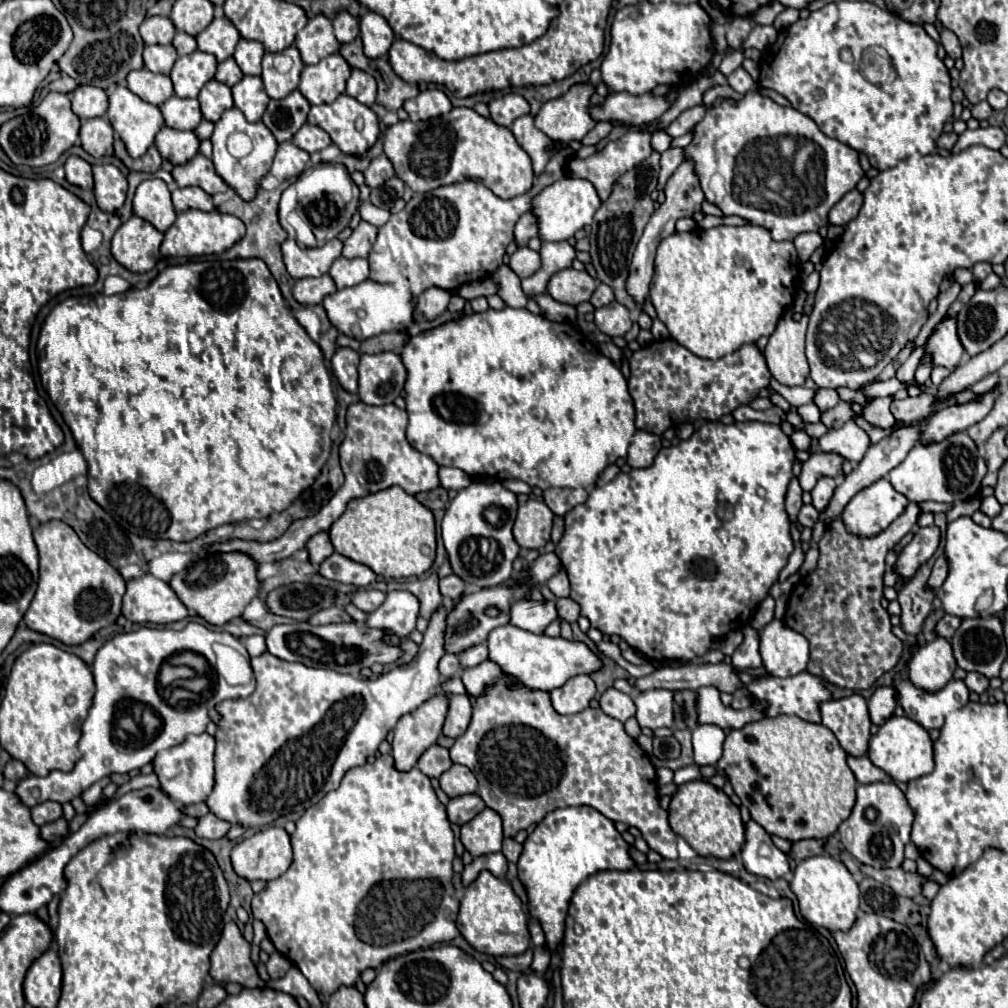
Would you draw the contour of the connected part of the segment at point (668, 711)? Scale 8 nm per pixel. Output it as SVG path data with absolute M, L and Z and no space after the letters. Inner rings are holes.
M667 689L643 691L633 701L637 707L635 717L641 727L649 729L673 727L673 691Z

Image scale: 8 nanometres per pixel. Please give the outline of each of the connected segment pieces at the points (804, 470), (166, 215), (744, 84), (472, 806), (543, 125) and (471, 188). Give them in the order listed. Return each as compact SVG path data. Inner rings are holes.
M817 451L817 453L811 453L811 457L803 463L801 467L801 475L799 475L799 483L801 483L801 489L803 491L811 491L817 483L819 477L843 477L843 461L845 457L839 455L839 453L823 453L823 451Z
M143 181L133 197L133 213L149 221L157 231L167 231L175 221L175 209L165 181Z
M743 67L735 69L727 79L729 79L729 87L737 93L749 93L755 89L755 81L751 79L751 75Z
M469 793L469 795L451 799L447 805L447 815L449 815L451 823L463 825L463 823L471 821L483 809L485 809L485 803L481 801L481 797L477 793Z
M573 85L563 97L547 101L535 117L535 125L553 141L581 141L595 121L589 117L593 85Z
M561 149L555 157L551 157L551 161L547 163L545 171L537 177L535 187L531 191L507 201L493 195L481 181L463 181L463 183L437 187L429 193L415 193L399 213L393 213L389 221L383 227L379 227L377 241L373 245L373 251L369 253L369 271L371 271L369 277L379 283L393 283L399 277L407 277L411 293L419 297L429 287L457 289L461 283L477 281L481 275L491 275L503 263L505 247L513 241L513 227L517 219L529 211L531 197L565 175L563 169L567 155L573 153L575 153L573 149Z

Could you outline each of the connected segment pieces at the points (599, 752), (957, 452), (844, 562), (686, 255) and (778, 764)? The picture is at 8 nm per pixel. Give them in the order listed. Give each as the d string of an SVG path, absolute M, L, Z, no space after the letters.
M499 675L497 683L487 685L485 693L473 703L473 719L467 731L455 739L449 753L453 763L465 765L475 773L479 795L487 807L495 809L503 819L505 837L515 837L517 831L539 823L547 813L559 807L589 805L611 821L637 827L653 851L661 853L665 859L677 859L677 835L669 827L667 811L659 807L657 773L651 759L637 741L625 733L623 723L605 715L601 709L587 707L575 715L559 715L549 701L549 693L505 689L505 681L501 681Z
M955 433L941 443L923 447L915 445L907 457L889 471L891 485L903 493L909 501L939 501L955 503L969 497L975 497L981 489L981 479L985 477L985 461L977 451L977 445L967 433Z
M909 503L905 513L889 525L883 533L875 537L857 537L849 533L841 519L835 519L827 529L825 535L819 539L819 565L811 575L805 575L799 579L799 583L793 587L787 603L787 611L783 617L783 623L801 633L809 641L809 665L807 671L815 677L821 677L827 683L847 687L853 691L869 689L877 677L881 677L885 671L891 671L901 653L903 653L903 641L891 631L889 613L881 607L883 597L883 573L885 573L885 555L889 549L893 549L899 539L909 533L913 525L917 525L919 509L917 503Z
M719 225L719 227L713 227L713 229L695 229L695 231L689 231L689 233L673 233L665 241L661 241L661 245L657 249L657 257L655 257L655 273L653 273L653 279L651 279L649 297L651 297L653 305L655 305L657 317L665 323L671 337L679 345L687 347L697 357L719 359L719 357L723 357L727 353L737 351L745 343L755 343L759 337L773 333L777 319L781 317L785 307L789 307L793 303L793 297L795 297L795 291L797 291L797 285L795 285L797 277L799 277L799 257L797 257L795 245L791 241L773 241L767 229L755 227L755 225L741 225L741 227Z
M795 715L763 717L761 721L747 723L743 729L729 731L723 743L723 755L715 767L719 775L729 779L741 803L749 809L751 819L769 835L777 835L787 841L833 835L839 823L849 817L855 803L857 781L847 765L847 753L833 731L821 723L809 723Z

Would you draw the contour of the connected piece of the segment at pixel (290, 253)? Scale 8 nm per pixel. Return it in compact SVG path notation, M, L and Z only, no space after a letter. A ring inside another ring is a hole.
M287 239L283 245L283 261L293 279L303 277L321 277L329 271L331 263L341 255L343 243L339 239L331 239L321 247L299 247L295 239Z

